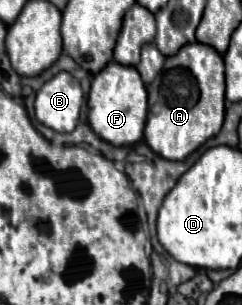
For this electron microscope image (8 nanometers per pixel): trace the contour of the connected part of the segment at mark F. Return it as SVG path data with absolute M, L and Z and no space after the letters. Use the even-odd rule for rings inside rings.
M110 61L102 73L92 77L92 87L88 93L88 123L92 131L112 145L136 145L142 141L142 131L146 123L146 87L138 77L136 67L118 65Z

